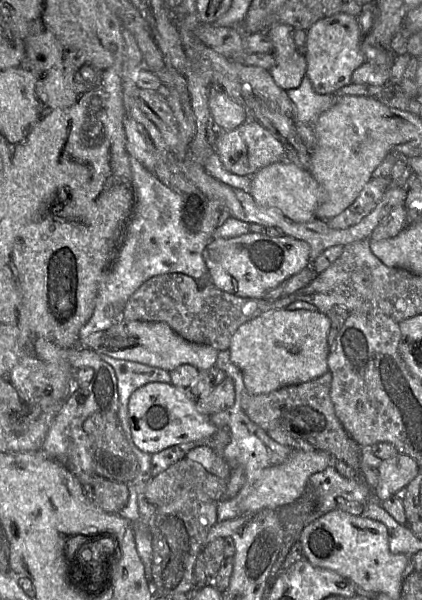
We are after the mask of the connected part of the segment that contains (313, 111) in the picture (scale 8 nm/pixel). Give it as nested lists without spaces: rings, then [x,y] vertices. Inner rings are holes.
[[[306,75],[297,88],[286,92],[294,105],[295,122],[311,127],[317,118],[338,100],[335,94],[323,95],[316,93]]]

